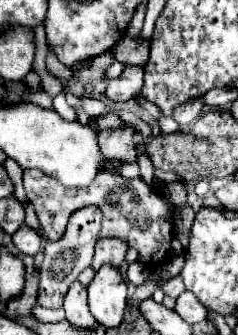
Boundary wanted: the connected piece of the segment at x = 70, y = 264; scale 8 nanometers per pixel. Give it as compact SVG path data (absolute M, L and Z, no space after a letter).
M92 206L82 208L72 214L64 238L60 238L56 244L44 244L44 262L40 268L40 288L38 288L38 304L42 308L52 308L52 310L62 308L62 302L70 284L78 278L78 274L84 268L92 264L94 244L100 234L100 220L102 216L98 208L92 208Z

